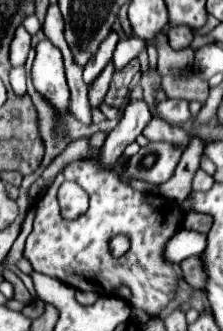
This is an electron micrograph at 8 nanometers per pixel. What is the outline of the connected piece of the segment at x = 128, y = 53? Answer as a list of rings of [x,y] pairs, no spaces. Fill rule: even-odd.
[[[128,38],[128,40],[120,40],[118,46],[116,46],[116,52],[114,52],[114,72],[120,72],[132,58],[136,58],[140,54],[140,50],[144,48],[144,40],[140,38]]]

